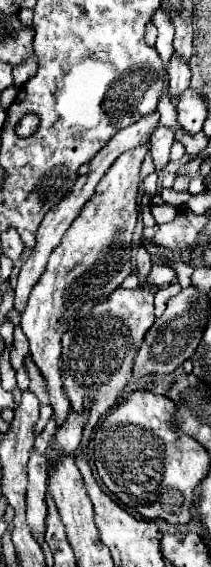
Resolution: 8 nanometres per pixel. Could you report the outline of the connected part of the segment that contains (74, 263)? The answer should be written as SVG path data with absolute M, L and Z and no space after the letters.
M148 144L138 146L122 154L110 166L110 170L96 186L94 196L84 204L80 216L72 222L60 246L50 256L48 266L32 290L26 310L22 312L22 330L30 342L30 356L46 380L48 404L54 410L52 418L58 426L64 424L70 410L70 402L62 390L62 378L58 370L60 340L68 326L74 322L78 308L86 300L112 294L132 272L130 266L136 252L132 234L138 220L138 174L146 152Z

